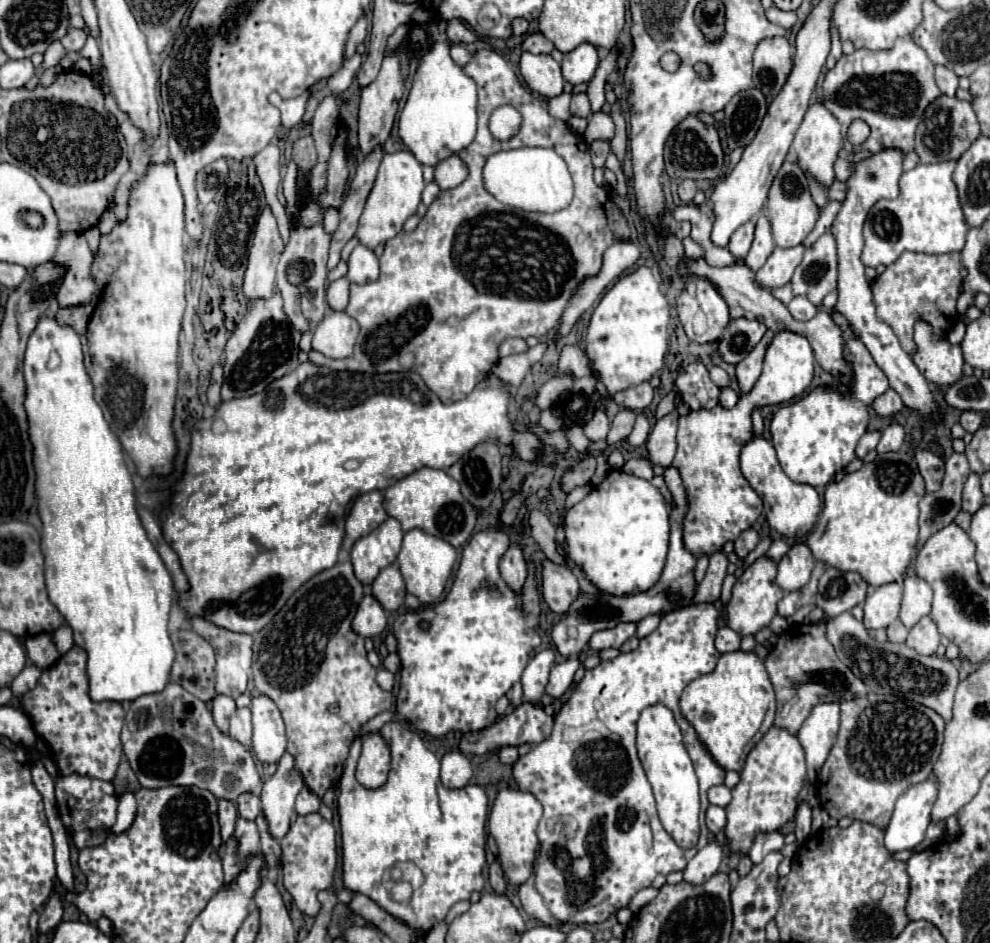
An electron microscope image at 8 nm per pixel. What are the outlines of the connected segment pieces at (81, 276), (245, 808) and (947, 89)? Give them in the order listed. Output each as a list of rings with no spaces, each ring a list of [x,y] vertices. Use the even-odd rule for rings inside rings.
[[[81,233],[61,235],[61,245],[57,247],[53,259],[55,265],[67,265],[67,277],[59,287],[57,301],[61,307],[89,303],[97,291],[91,279],[91,249]]]
[[[243,793],[239,799],[237,799],[237,809],[239,809],[239,815],[245,817],[245,819],[255,819],[259,813],[261,813],[261,801],[257,795],[253,793]]]
[[[943,65],[935,67],[935,81],[937,81],[941,93],[945,93],[945,95],[955,95],[955,91],[959,87],[959,77]]]

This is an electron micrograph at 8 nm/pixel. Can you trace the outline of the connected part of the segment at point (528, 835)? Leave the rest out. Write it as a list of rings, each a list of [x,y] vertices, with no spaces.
[[[519,789],[499,791],[495,797],[495,803],[491,807],[489,835],[497,841],[499,861],[501,861],[501,867],[505,871],[505,877],[515,885],[525,883],[533,873],[533,863],[535,863],[537,849],[539,849],[537,825],[539,825],[541,813],[543,813],[543,807],[539,805],[537,797],[533,793],[519,791]]]

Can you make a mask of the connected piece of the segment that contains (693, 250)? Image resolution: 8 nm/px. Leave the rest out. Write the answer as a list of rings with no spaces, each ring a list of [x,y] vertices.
[[[685,237],[683,239],[683,245],[685,245],[685,255],[687,257],[703,257],[705,255],[703,247],[699,243],[695,243],[691,237]]]

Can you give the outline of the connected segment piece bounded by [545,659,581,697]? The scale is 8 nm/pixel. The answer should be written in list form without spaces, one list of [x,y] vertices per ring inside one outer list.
[[[567,659],[563,663],[557,663],[553,665],[551,669],[551,677],[549,677],[549,685],[547,685],[547,693],[551,697],[561,697],[563,691],[573,683],[573,677],[575,677],[575,671],[579,669],[579,659]]]

